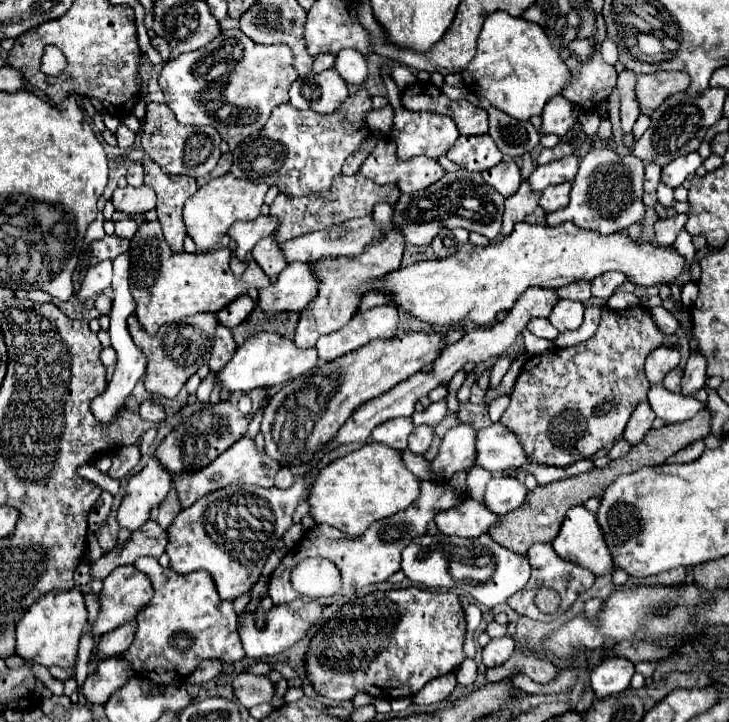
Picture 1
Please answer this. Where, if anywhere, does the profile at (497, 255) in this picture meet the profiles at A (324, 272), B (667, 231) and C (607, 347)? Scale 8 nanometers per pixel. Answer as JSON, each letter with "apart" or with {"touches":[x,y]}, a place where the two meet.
{"A":{"touches":[387,275]},"B":{"touches":[664,246]},"C":"apart"}

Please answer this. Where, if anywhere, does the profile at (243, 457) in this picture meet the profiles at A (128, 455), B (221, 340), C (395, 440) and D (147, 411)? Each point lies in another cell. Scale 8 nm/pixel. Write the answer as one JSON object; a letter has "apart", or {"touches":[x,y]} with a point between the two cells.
{"A":"apart","B":"apart","C":"apart","D":"apart"}

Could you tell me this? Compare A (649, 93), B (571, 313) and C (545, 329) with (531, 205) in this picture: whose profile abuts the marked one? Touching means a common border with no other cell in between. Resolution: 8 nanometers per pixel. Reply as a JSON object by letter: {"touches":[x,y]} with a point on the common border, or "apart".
{"A":"apart","B":"apart","C":"apart"}

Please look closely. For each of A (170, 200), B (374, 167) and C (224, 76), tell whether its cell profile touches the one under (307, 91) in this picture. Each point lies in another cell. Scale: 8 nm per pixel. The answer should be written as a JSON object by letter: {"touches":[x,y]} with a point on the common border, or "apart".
{"A":"apart","B":"apart","C":{"touches":[289,88]}}

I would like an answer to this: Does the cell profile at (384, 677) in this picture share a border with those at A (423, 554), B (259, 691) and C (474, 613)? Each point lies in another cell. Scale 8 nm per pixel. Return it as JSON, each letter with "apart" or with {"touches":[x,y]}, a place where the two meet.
{"A":{"touches":[437,589]},"B":"apart","C":{"touches":[465,621]}}

